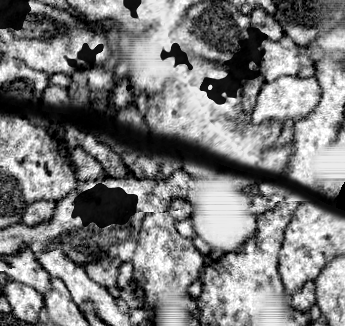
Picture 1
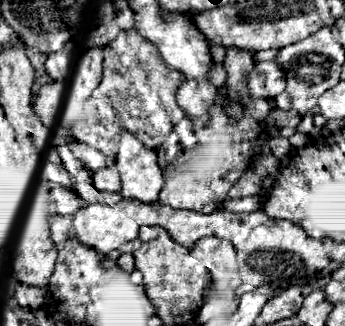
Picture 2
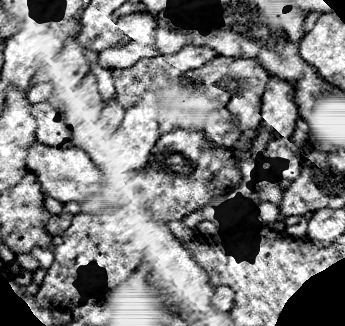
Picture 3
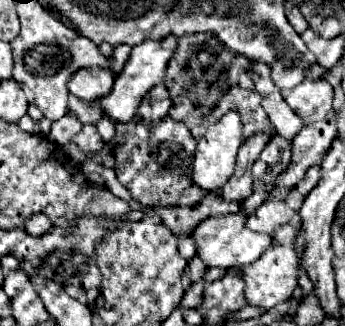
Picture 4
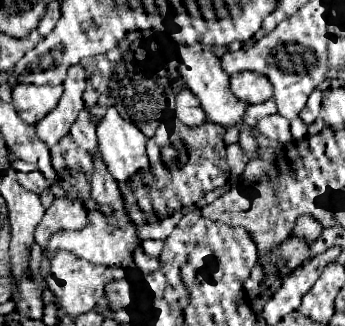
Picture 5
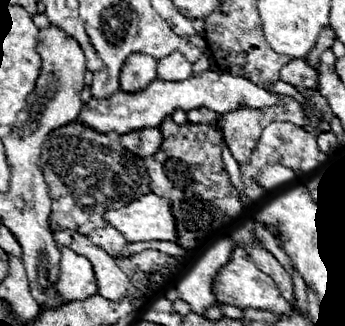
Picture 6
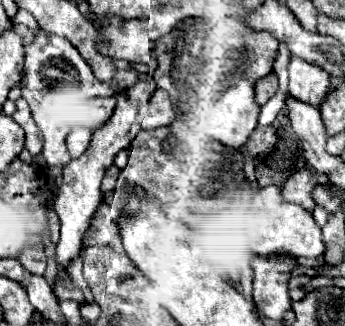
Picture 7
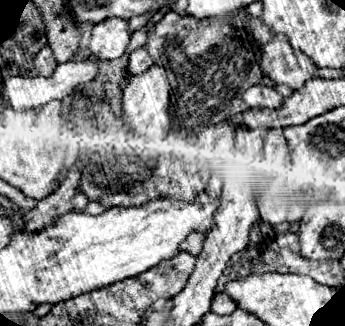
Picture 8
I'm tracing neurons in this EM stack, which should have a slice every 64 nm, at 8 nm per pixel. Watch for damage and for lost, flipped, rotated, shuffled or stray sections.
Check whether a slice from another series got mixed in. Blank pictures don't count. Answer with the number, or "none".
none

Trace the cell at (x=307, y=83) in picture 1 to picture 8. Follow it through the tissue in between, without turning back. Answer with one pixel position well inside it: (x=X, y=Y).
(x=110, y=39)

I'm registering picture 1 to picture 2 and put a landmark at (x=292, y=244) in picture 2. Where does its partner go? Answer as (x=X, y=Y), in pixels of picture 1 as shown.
(x=52, y=229)

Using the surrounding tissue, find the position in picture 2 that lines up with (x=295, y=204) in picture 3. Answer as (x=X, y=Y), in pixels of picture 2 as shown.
(x=296, y=110)

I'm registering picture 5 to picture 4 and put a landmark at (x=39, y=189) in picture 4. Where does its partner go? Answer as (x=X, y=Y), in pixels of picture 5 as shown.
(x=305, y=189)

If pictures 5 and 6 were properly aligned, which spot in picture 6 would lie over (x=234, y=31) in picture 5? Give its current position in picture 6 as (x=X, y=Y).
(x=76, y=65)

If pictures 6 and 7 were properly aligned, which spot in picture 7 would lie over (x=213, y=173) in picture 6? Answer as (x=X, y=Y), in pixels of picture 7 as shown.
(x=163, y=185)

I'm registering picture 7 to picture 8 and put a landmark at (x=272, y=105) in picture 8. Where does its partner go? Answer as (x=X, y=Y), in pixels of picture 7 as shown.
(x=129, y=80)

